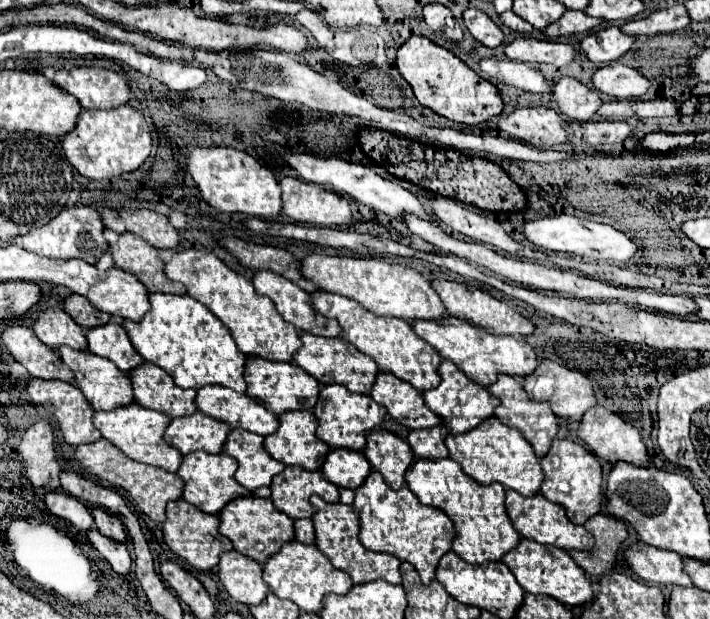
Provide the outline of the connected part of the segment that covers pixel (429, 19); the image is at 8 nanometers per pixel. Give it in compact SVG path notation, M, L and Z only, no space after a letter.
M430 2L424 6L424 22L434 30L434 32L442 32L444 38L460 42L462 40L462 30L454 24L452 20L452 12L438 4L438 2Z

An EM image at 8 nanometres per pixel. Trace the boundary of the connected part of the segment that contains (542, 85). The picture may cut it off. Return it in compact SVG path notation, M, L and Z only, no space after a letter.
M486 58L480 60L480 68L490 82L502 82L508 86L516 86L526 92L550 92L548 80L542 76L540 70L530 68L530 64L514 62L514 60L498 60Z

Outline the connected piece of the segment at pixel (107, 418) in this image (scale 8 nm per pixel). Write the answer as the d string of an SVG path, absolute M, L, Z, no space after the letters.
M130 404L128 408L116 408L112 412L94 414L94 426L102 432L106 440L118 446L128 458L142 462L142 464L164 468L168 472L176 472L182 462L182 454L164 440L164 430L168 428L170 422L172 422L170 416L150 410L150 408L142 408L138 404Z

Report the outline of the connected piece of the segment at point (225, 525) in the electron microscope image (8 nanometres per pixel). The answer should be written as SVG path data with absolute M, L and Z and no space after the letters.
M258 496L236 498L218 514L218 518L220 518L220 534L234 544L234 550L260 564L264 564L270 556L280 552L282 544L294 540L294 520L278 512L270 498L258 498Z

